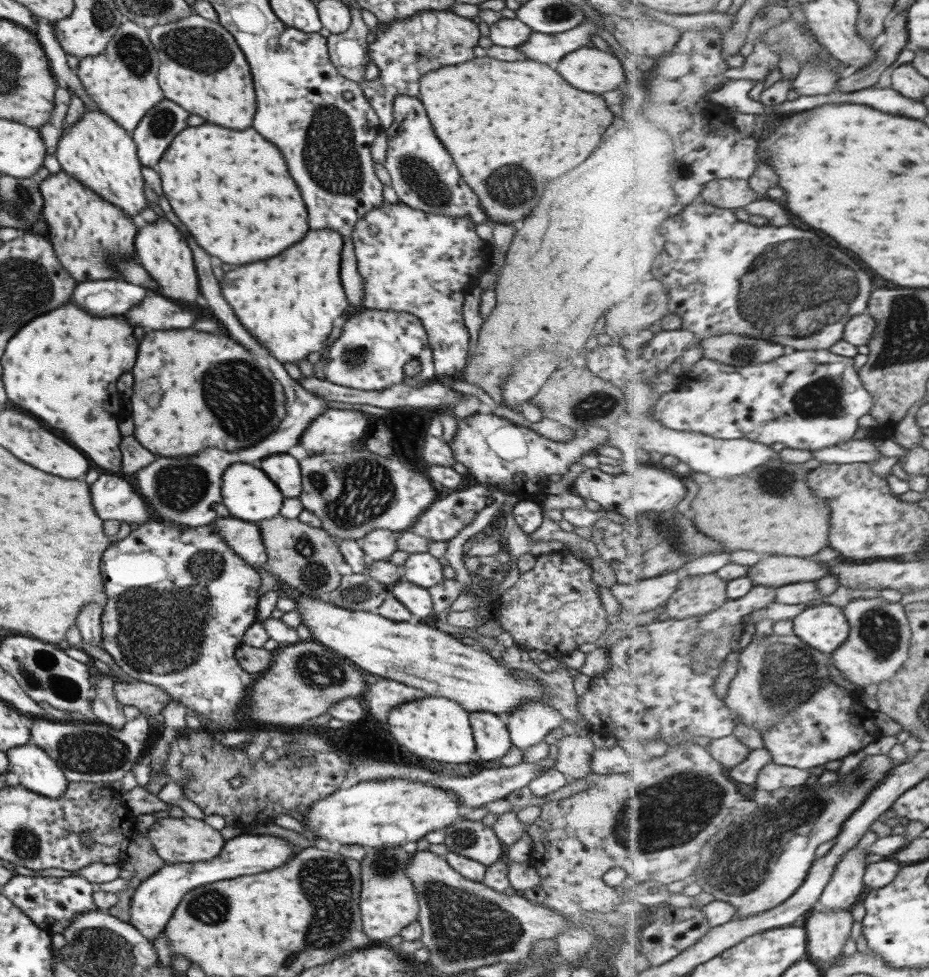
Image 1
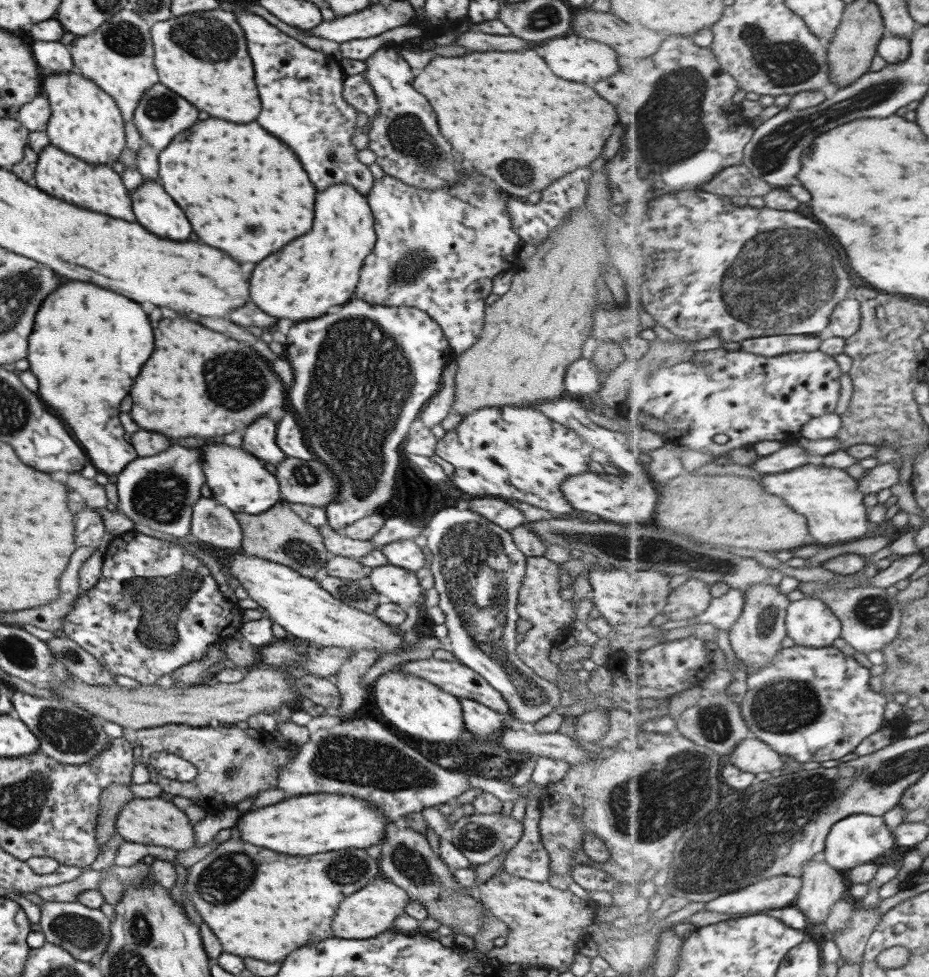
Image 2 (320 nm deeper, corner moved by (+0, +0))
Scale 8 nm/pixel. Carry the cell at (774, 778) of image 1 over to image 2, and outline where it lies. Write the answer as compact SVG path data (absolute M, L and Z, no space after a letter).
M752 735L743 739L735 747L735 750L728 756L728 760L731 765L741 768L743 772L751 772L755 775L784 768L783 760L777 751Z

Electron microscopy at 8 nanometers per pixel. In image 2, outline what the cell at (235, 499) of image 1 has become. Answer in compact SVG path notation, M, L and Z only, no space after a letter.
M225 444L201 446L199 452L201 452L201 472L205 479L204 483L211 492L210 496L225 508L234 513L254 515L264 513L281 500L276 478L251 453Z

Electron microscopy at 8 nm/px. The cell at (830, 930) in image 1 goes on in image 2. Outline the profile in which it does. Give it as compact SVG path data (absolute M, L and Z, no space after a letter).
M819 856L804 866L801 877L803 886L794 905L807 915L809 923L825 926L831 906L848 890L843 873Z

